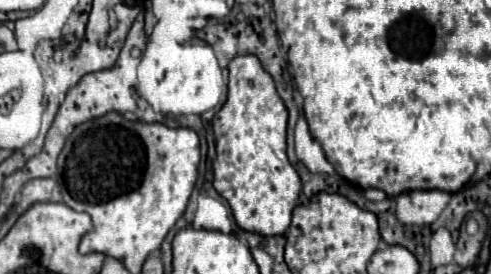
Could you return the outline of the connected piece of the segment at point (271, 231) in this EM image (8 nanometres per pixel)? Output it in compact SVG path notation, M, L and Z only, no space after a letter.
M241 55L229 63L229 97L213 117L217 157L213 161L213 187L231 205L237 225L259 235L285 235L291 223L291 211L301 195L301 179L287 159L287 107L277 95L273 77L261 67L255 55Z

